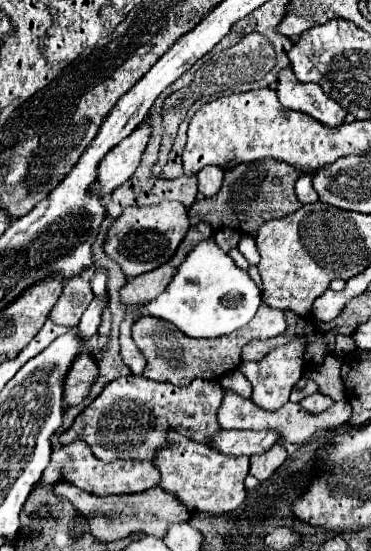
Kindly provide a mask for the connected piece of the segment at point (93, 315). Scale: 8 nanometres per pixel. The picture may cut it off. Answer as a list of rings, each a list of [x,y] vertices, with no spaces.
[[[107,293],[101,295],[101,297],[95,297],[95,299],[89,303],[89,307],[87,307],[87,311],[83,313],[81,323],[79,323],[79,327],[77,327],[79,337],[85,337],[85,341],[89,341],[89,339],[97,333],[107,303],[109,303],[109,295],[107,295]]]

